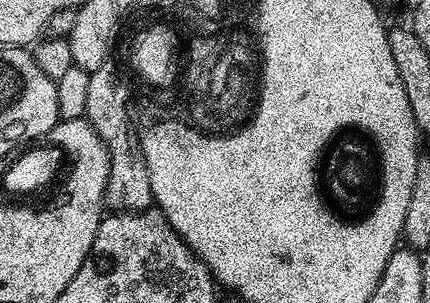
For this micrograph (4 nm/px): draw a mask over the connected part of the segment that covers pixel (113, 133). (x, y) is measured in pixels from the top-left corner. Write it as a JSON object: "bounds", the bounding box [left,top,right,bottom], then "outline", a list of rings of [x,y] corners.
{"bounds":[84,67,153,211],"outline":[[[98,67],[93,73],[88,74],[90,79],[90,87],[86,90],[86,111],[84,117],[92,124],[94,131],[98,131],[98,135],[102,139],[102,143],[106,145],[114,145],[114,161],[110,161],[110,175],[108,182],[104,188],[104,203],[109,210],[112,211],[128,211],[133,207],[148,207],[153,204],[152,188],[150,187],[150,171],[146,171],[146,159],[144,158],[144,150],[139,149],[137,145],[133,145],[135,137],[128,133],[127,121],[124,117],[124,101],[118,96],[121,94],[118,86],[115,85],[111,78],[111,70],[108,67]]]}

